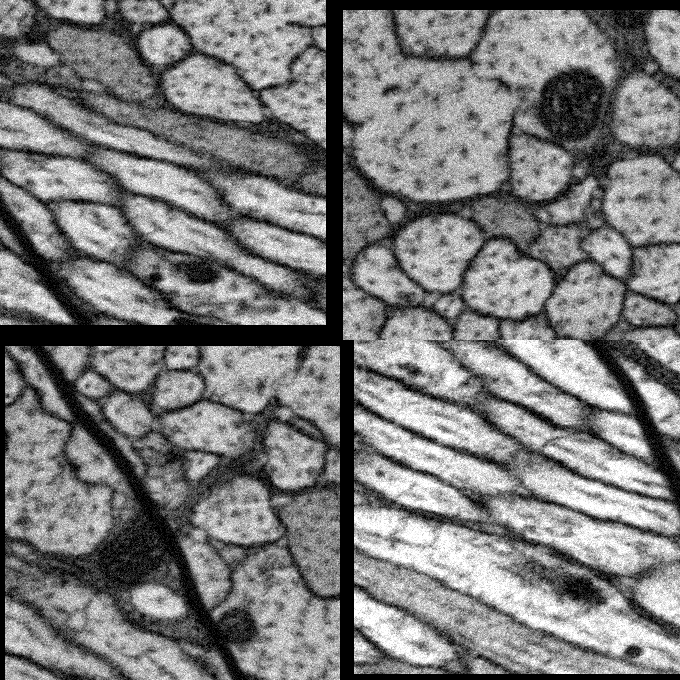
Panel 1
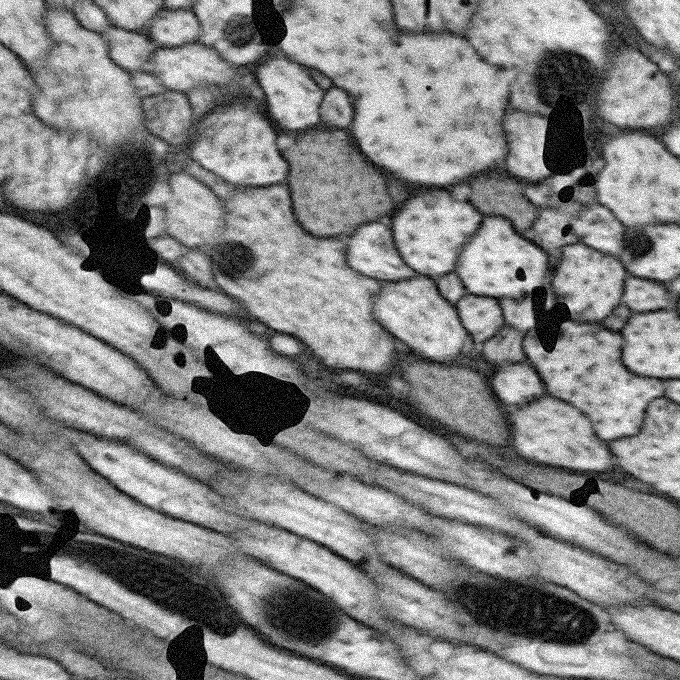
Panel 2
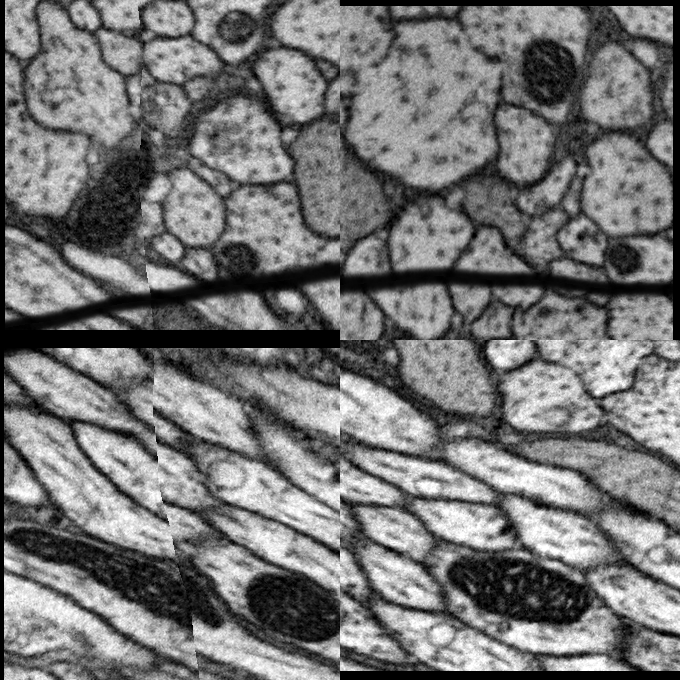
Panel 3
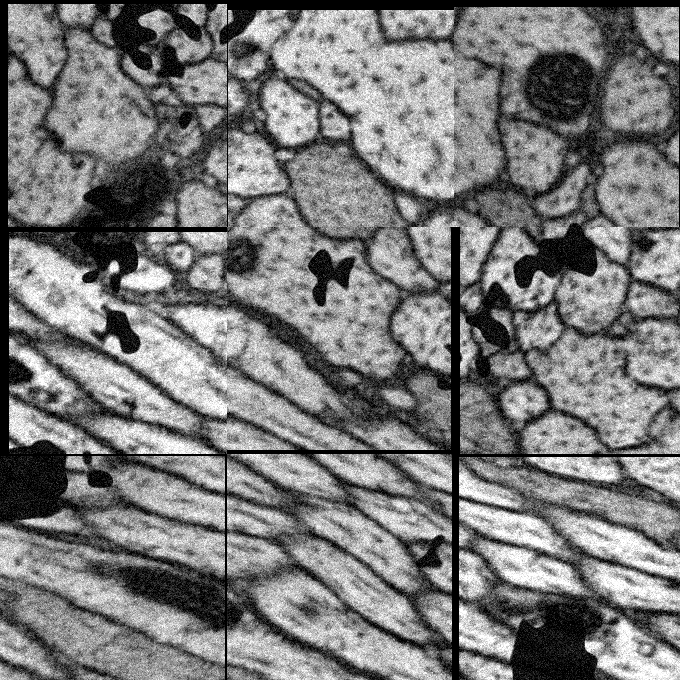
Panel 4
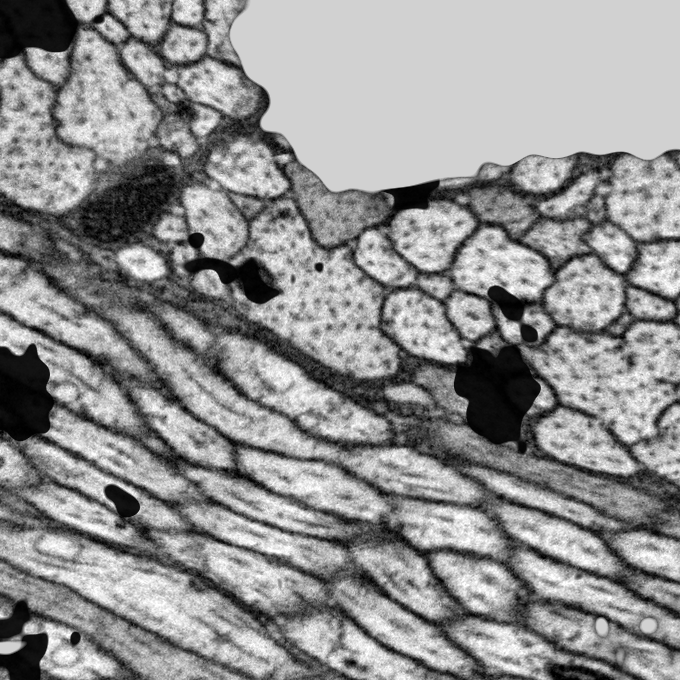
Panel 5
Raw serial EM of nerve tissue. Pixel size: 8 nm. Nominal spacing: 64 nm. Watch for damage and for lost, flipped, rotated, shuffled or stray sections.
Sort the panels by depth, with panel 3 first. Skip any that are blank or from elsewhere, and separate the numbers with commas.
3, 2, 4, 1, 5

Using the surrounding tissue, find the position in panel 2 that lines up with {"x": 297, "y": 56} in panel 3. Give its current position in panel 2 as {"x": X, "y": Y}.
{"x": 294, "y": 63}

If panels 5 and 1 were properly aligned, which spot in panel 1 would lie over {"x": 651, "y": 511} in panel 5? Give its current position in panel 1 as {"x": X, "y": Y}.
{"x": 281, "y": 162}

